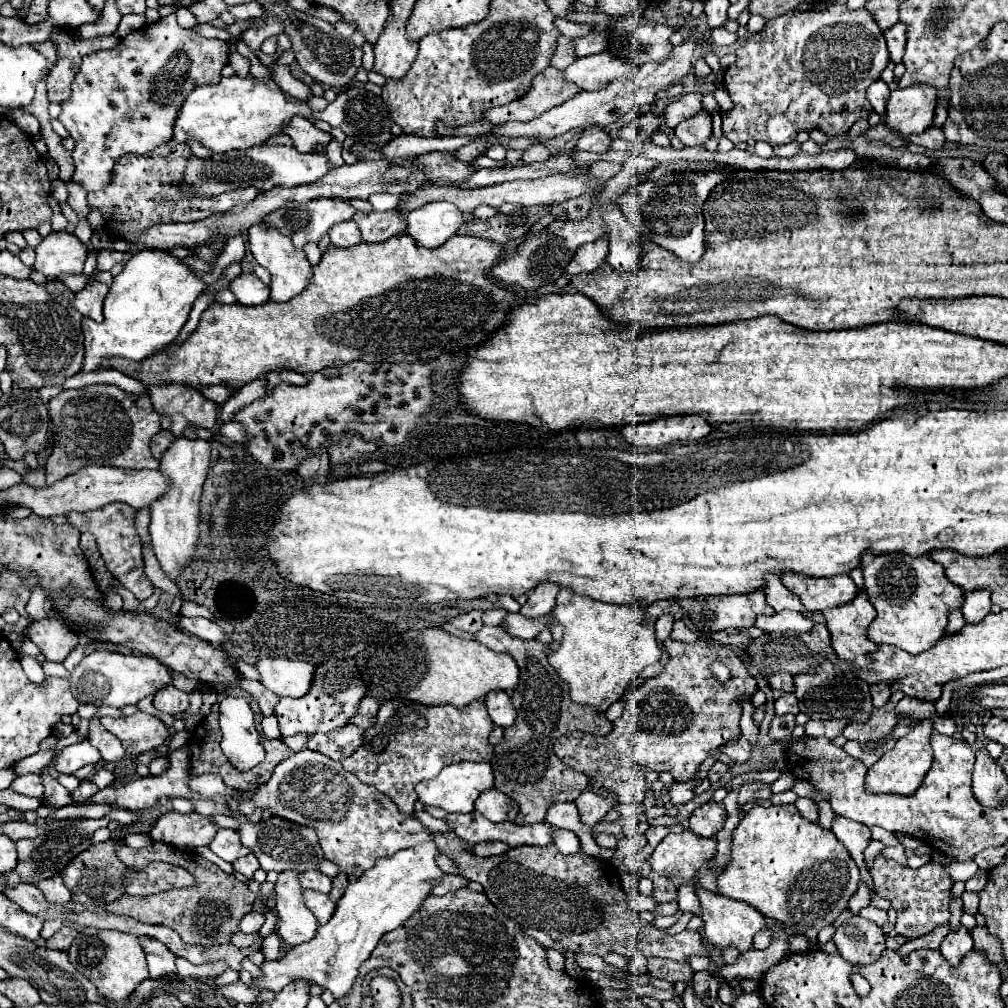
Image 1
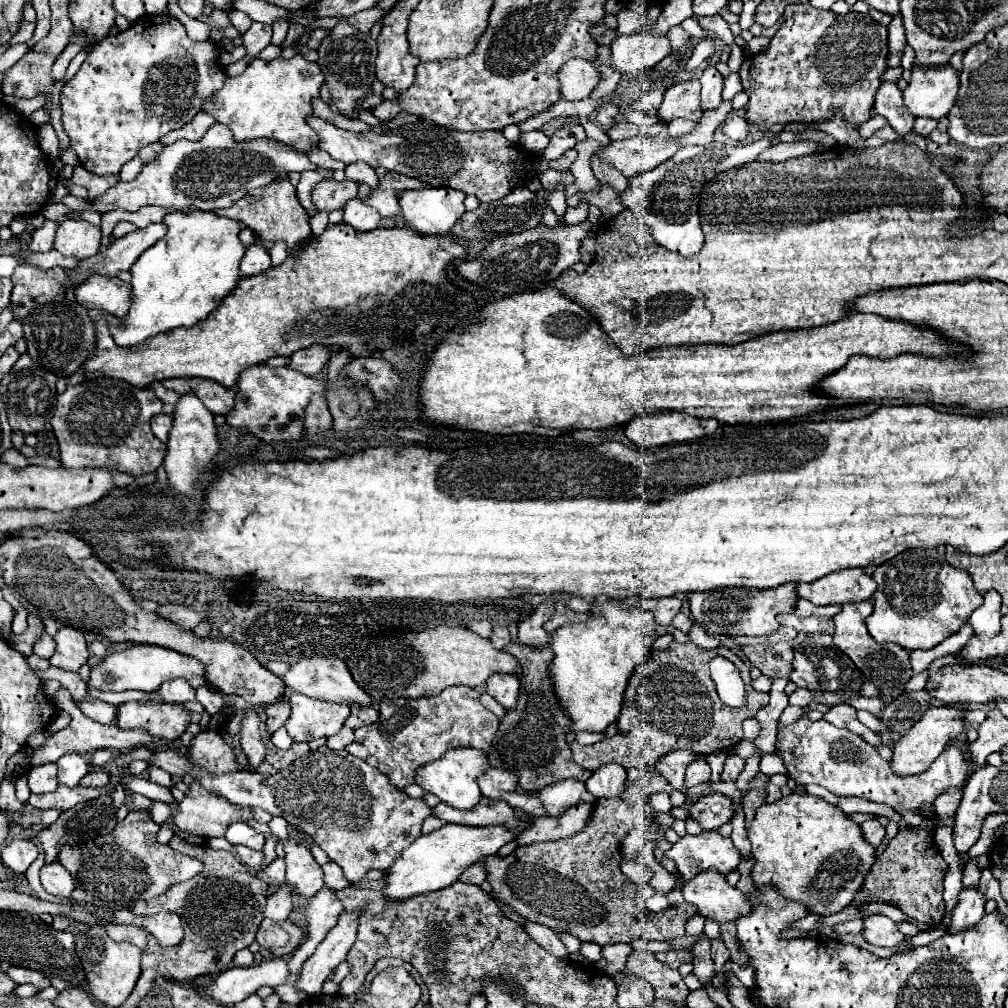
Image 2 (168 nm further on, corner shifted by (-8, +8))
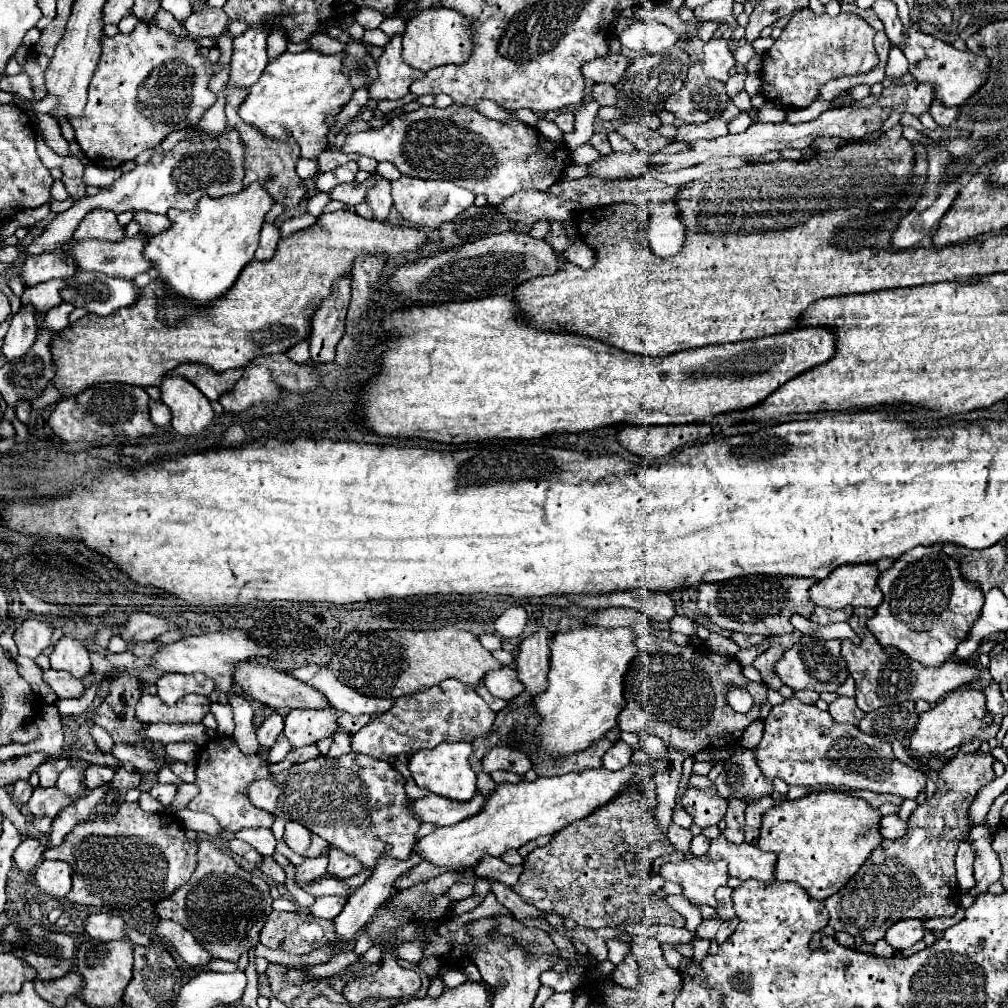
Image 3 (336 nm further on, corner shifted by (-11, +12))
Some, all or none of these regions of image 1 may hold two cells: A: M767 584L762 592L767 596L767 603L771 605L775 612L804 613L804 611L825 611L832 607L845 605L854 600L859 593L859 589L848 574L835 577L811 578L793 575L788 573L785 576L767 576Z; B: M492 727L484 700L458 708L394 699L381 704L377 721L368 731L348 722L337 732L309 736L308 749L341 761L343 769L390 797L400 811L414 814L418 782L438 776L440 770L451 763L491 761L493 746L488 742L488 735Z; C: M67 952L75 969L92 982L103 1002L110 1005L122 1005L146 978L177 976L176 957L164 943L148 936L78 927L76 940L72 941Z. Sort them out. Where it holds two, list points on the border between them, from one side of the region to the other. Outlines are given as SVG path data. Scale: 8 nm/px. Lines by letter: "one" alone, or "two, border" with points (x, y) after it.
A: two, border (780, 576), (781, 582), (807, 609)
B: two, border (365, 731), (362, 735), (361, 743), (348, 756), (344, 757), (341, 762)
C: two, border (138, 936), (137, 941), (143, 950), (149, 977)

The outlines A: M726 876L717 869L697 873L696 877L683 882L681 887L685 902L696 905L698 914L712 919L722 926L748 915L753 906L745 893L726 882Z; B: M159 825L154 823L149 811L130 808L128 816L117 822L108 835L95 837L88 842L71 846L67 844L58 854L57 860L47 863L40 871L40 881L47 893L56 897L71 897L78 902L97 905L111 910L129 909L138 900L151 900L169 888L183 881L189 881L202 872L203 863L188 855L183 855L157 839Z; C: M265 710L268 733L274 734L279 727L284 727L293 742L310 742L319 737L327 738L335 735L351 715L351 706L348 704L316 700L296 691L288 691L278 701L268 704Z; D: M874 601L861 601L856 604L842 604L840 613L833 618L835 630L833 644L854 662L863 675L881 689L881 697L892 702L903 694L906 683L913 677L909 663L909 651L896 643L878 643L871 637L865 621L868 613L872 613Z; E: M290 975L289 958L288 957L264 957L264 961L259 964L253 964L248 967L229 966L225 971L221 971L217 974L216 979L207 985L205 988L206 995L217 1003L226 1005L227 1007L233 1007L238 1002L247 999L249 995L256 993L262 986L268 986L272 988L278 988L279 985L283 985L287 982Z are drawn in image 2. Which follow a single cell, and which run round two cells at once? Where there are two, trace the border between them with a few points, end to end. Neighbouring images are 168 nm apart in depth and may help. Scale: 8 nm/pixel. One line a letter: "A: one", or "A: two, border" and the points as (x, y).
A: one
B: two, border (56, 860), (72, 877), (74, 888), (70, 893), (71, 896)
C: two, border (288, 693), (287, 700), (290, 711), (283, 726)
D: one
E: one

